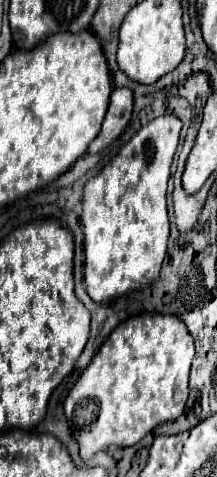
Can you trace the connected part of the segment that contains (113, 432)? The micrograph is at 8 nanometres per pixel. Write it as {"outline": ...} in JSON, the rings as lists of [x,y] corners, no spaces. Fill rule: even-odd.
{"outline":[[[137,314],[121,322],[93,356],[91,364],[69,390],[63,404],[71,434],[79,444],[81,456],[87,460],[97,450],[107,446],[133,446],[161,422],[179,418],[189,394],[187,382],[193,352],[193,336],[173,314]]]}

